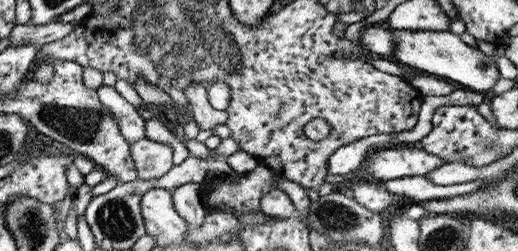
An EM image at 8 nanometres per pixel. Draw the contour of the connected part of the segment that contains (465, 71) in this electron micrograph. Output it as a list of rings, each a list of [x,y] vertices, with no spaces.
[[[386,28],[390,32],[390,40],[394,42],[392,56],[400,66],[427,74],[434,78],[457,82],[476,93],[484,93],[498,81],[498,71],[494,58],[485,56],[478,47],[469,48],[459,36],[449,31],[404,31]]]

